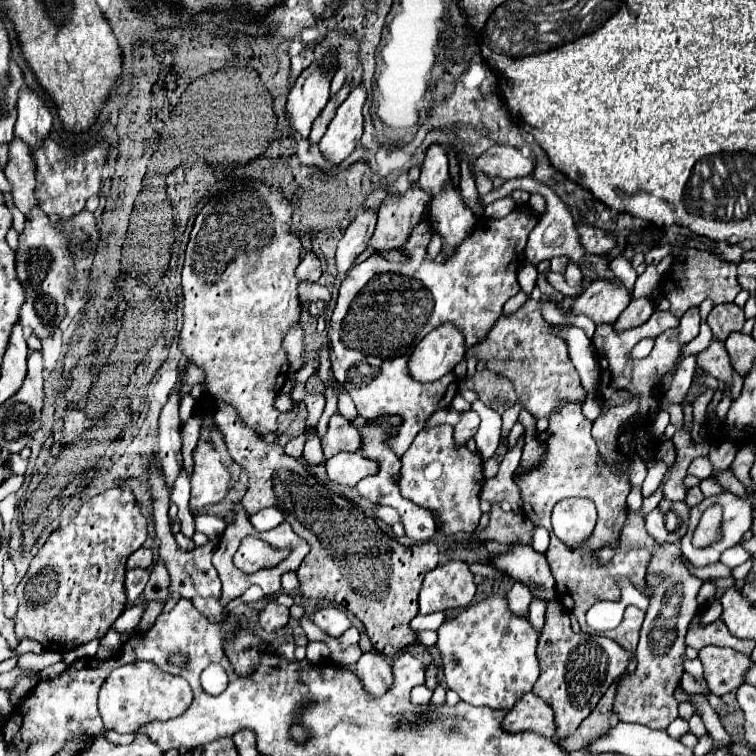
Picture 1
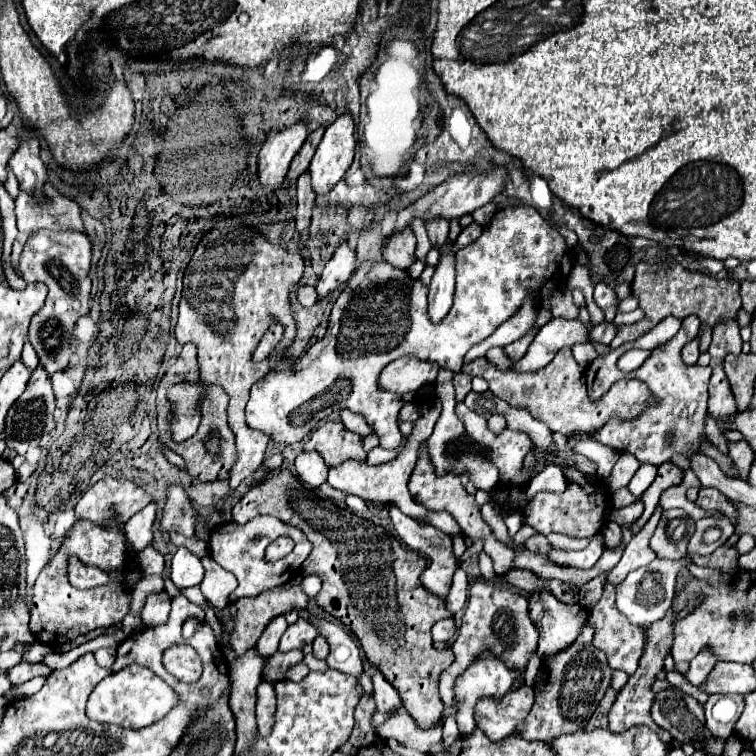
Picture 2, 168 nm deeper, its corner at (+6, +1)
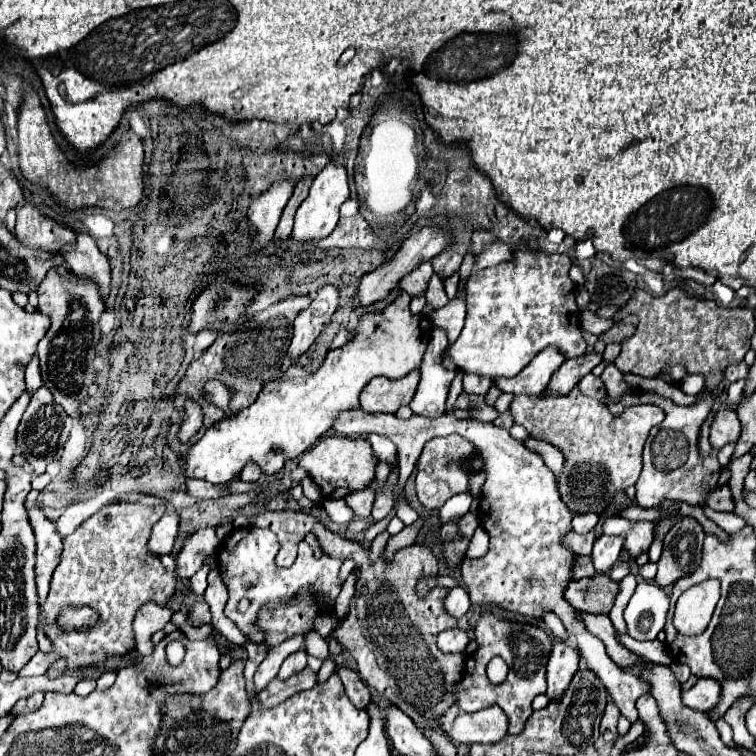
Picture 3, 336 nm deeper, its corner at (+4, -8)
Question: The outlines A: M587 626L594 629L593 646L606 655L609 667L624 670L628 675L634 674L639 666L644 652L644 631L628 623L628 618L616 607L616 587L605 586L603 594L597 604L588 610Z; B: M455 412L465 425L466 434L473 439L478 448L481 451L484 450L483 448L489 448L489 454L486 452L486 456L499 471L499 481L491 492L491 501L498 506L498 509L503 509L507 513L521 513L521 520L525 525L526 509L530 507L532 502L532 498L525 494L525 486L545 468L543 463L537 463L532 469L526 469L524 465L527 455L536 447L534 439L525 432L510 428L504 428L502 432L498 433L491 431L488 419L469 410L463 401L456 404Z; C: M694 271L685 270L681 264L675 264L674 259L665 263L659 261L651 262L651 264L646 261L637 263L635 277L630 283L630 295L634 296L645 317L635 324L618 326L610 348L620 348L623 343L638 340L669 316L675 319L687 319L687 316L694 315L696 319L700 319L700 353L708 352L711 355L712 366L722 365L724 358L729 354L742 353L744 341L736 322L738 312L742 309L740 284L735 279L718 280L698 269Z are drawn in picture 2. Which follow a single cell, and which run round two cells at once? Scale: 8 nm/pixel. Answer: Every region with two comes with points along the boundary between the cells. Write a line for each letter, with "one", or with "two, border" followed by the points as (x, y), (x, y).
A: one
B: one
C: two, border (736, 320), (726, 319), (720, 321), (712, 328), (708, 351)

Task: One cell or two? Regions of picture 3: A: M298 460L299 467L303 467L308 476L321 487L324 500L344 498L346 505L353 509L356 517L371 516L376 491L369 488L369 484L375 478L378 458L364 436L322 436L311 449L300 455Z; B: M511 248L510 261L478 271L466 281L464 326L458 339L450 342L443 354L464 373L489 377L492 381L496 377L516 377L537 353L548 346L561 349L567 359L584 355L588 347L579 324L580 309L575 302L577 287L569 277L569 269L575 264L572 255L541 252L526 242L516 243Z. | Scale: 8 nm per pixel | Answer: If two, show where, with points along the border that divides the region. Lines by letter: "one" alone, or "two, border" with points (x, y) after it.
A: two, border (368, 486), (350, 492), (343, 497)
B: one

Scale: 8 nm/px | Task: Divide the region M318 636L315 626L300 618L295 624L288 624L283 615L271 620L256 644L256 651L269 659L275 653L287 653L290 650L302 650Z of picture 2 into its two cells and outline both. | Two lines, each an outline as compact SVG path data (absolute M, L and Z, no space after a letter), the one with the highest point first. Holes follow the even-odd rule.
M283 615L271 620L266 627L266 631L264 631L259 638L258 644L256 644L256 651L260 656L269 659L270 656L278 652L281 637L283 637L283 633L287 631L289 625Z
M300 618L295 624L289 625L287 631L283 633L278 651L287 653L293 649L302 650L307 643L312 643L317 636L316 627L310 624L309 621Z

